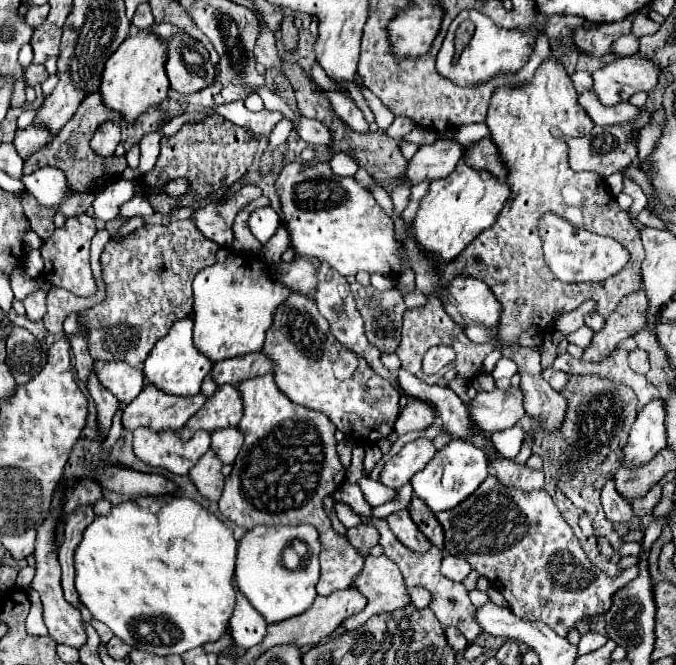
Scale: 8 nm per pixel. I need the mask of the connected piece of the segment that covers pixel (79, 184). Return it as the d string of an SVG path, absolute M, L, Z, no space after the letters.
M88 94L86 100L80 104L80 108L76 110L76 114L72 116L72 120L68 120L68 124L60 128L58 136L48 144L48 148L28 158L28 164L24 166L24 174L32 174L36 168L42 168L42 166L56 166L64 170L70 188L78 192L98 192L110 178L116 178L128 168L128 162L124 156L120 158L118 156L108 156L108 158L96 156L88 144L96 126L102 124L104 120L110 120L110 116L120 116L120 112L110 112L110 108L104 108L100 94Z

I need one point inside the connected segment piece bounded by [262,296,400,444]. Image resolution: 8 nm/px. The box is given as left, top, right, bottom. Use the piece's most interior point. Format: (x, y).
(313, 369)

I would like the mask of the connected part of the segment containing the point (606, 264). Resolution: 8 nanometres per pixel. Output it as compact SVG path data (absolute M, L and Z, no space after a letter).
M546 212L540 218L538 232L544 244L544 256L556 258L556 274L568 274L572 280L606 280L608 276L614 276L624 268L628 262L628 250L620 246L620 242L608 238L608 236L596 236L592 232L584 232L582 228L576 228L568 224L562 216L556 216L554 212Z

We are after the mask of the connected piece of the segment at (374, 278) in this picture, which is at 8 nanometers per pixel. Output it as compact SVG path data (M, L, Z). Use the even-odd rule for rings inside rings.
M378 272L371 274L370 282L371 285L379 291L388 290L395 285L390 276L384 276L384 274L380 274Z

